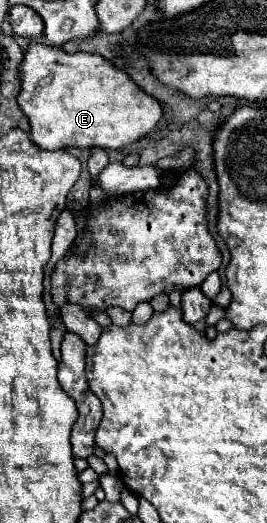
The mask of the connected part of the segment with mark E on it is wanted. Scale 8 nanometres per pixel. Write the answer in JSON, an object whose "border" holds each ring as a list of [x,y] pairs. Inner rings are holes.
{"border":[[[33,41],[19,63],[19,79],[21,91],[17,95],[17,103],[29,119],[31,141],[43,149],[89,149],[95,145],[103,149],[121,149],[149,133],[163,115],[161,105],[153,97],[145,95],[123,69],[115,67],[113,61],[97,53],[67,53],[61,47]]]}

